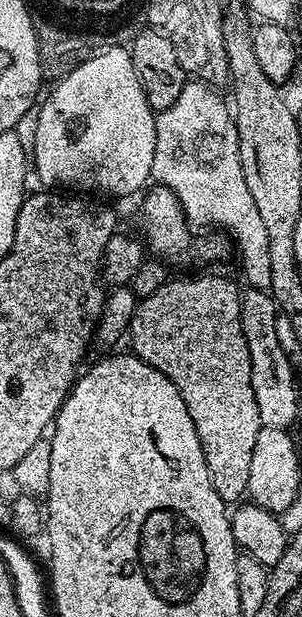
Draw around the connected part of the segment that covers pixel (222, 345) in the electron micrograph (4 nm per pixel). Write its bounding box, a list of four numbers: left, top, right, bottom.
[127,273,262,503]

